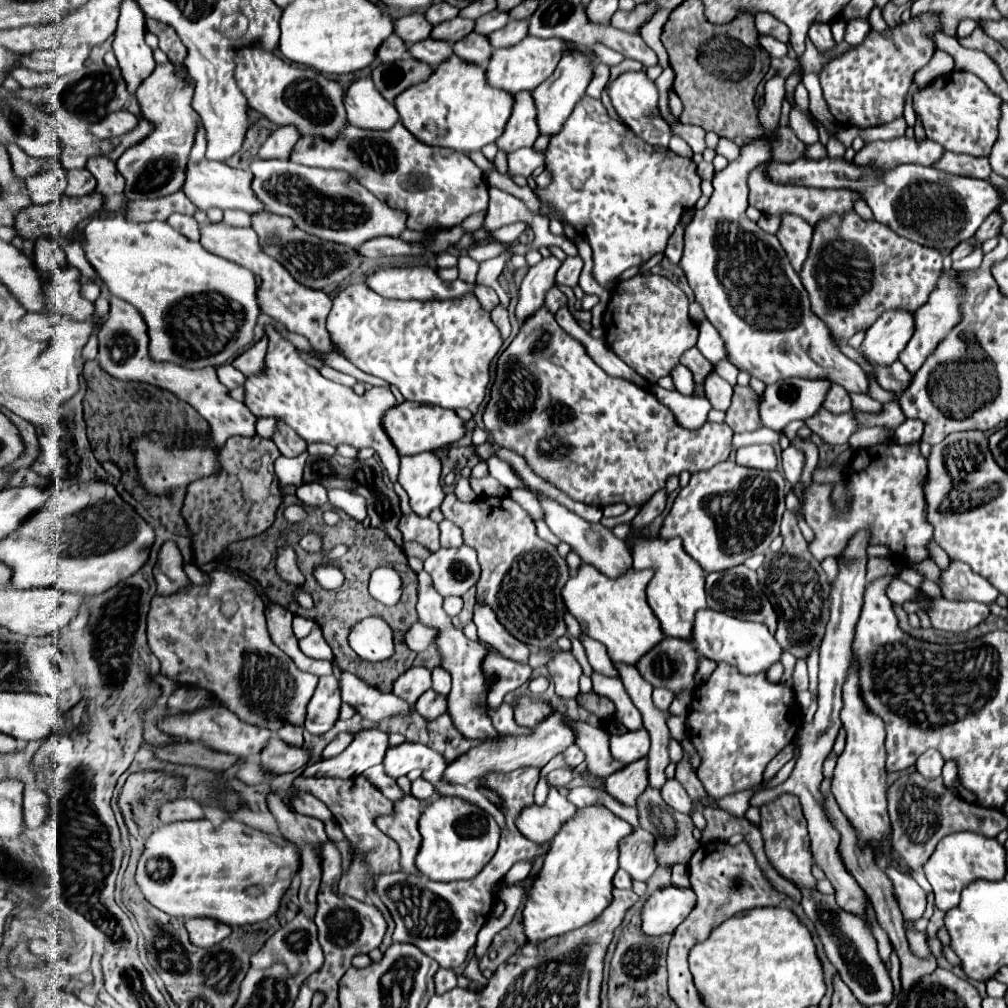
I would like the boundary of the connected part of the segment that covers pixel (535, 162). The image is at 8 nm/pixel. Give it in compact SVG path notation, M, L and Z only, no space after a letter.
M534 146L508 154L508 176L532 176L532 172L540 166L546 166L546 154L538 152Z

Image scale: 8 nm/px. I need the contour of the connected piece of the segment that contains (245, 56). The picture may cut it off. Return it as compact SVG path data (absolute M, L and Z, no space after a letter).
M258 46L238 50L236 84L248 100L248 106L276 126L296 126L300 136L320 136L334 142L346 128L344 88L340 82L324 78L316 70L290 64Z

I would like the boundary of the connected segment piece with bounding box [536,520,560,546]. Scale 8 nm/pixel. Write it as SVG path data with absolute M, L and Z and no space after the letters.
M544 520L536 522L536 528L538 528L538 536L540 536L542 540L546 540L546 542L550 542L550 544L554 544L554 546L560 544L560 540L550 532L550 528L548 528L548 524L546 524Z

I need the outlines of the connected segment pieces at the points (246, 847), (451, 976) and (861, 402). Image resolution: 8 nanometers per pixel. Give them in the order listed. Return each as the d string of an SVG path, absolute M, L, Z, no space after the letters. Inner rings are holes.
M200 818L188 822L172 822L154 830L144 842L144 852L138 858L134 878L144 898L168 916L212 918L228 926L242 926L270 918L278 910L280 900L296 872L298 854L292 842L280 836L270 836L236 820L224 820L222 824L214 826L210 820ZM256 886L260 886L262 892L250 894L250 890L256 890Z
M440 968L434 976L434 982L436 982L436 994L444 994L444 992L456 988L456 972Z
M850 393L850 397L852 400L853 407L863 412L879 413L883 409L882 403L870 398L868 394Z

